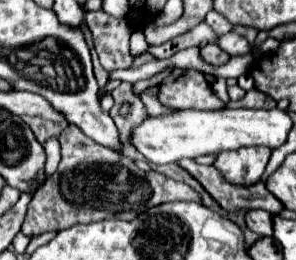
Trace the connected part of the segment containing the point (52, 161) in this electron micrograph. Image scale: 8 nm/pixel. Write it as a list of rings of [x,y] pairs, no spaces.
[[[48,138],[44,144],[44,150],[46,150],[46,178],[50,178],[54,174],[54,170],[58,168],[58,162],[60,162],[58,138]]]

